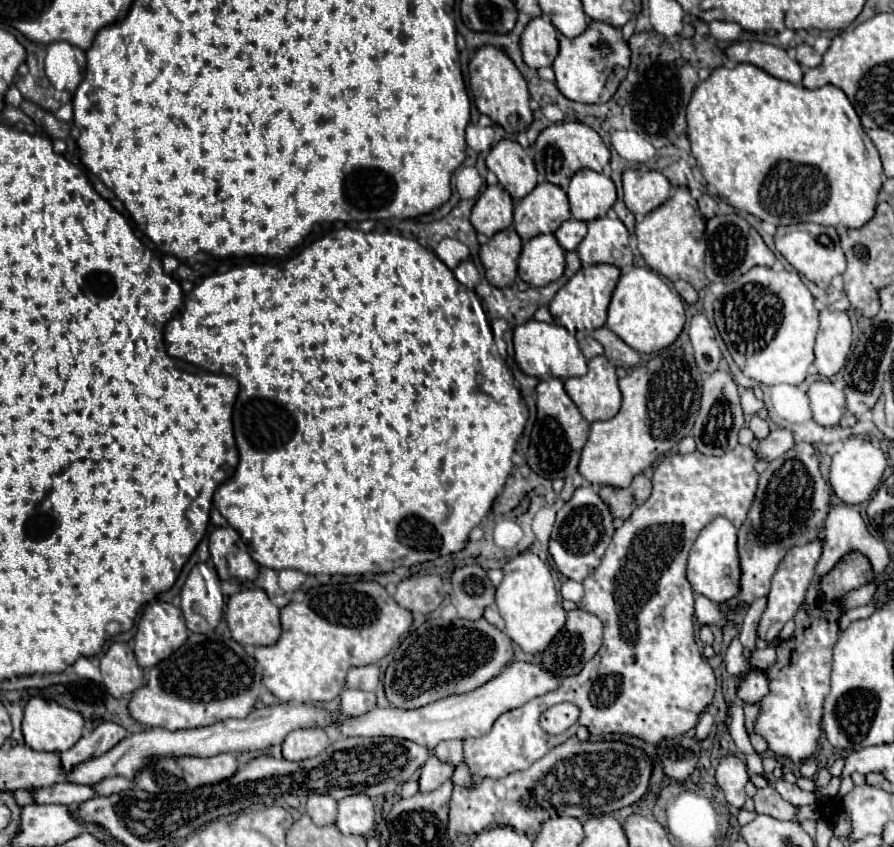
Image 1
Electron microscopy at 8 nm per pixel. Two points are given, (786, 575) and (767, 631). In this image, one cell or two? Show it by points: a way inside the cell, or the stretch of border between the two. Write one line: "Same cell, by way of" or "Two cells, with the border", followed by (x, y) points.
Same cell, by way of (775, 602)

